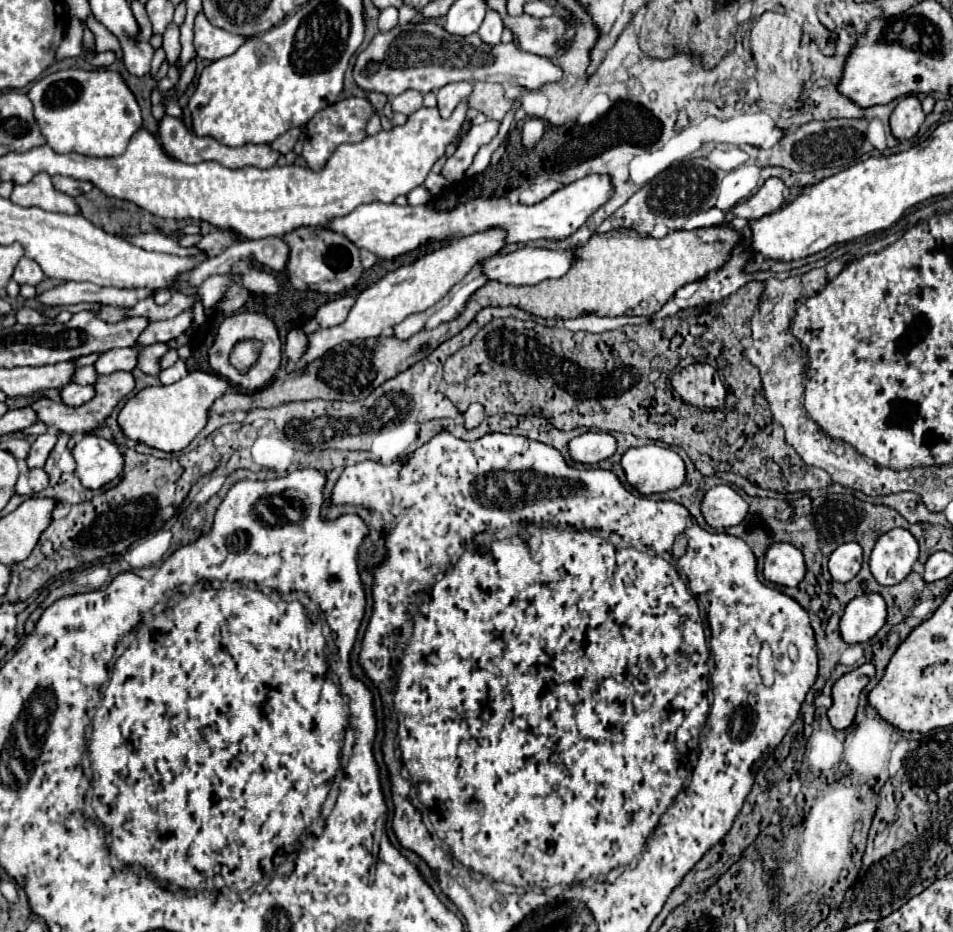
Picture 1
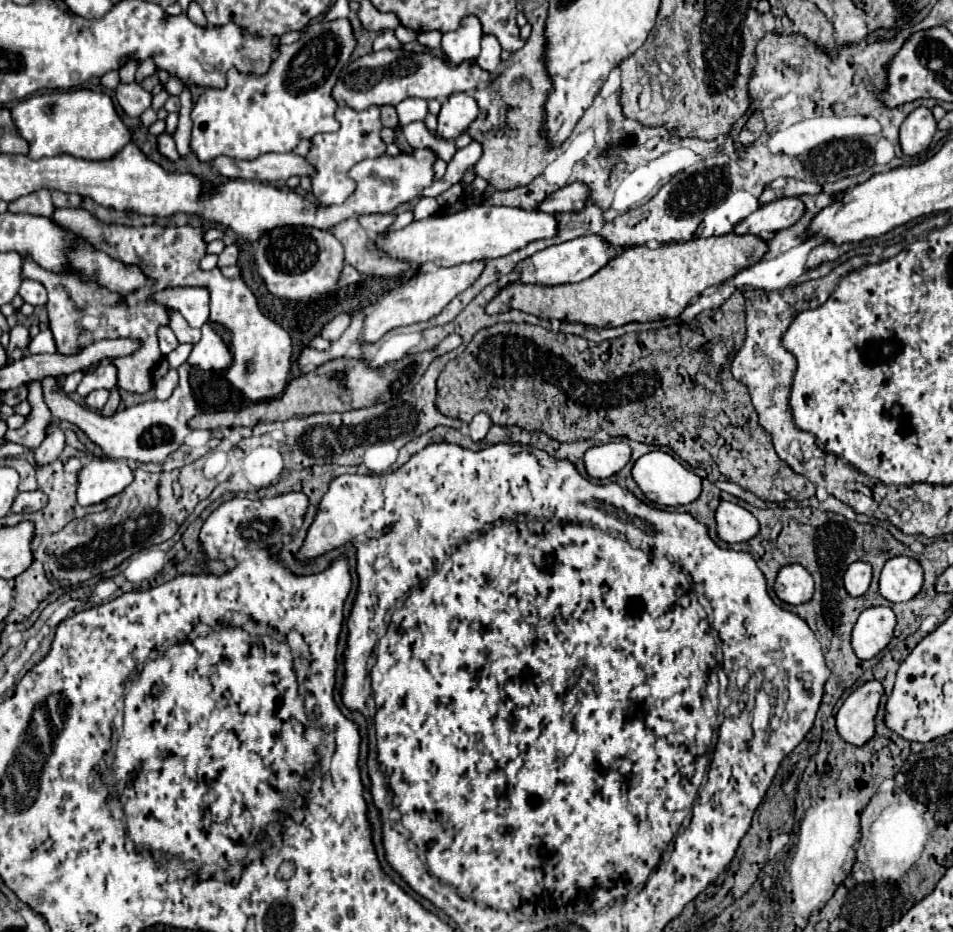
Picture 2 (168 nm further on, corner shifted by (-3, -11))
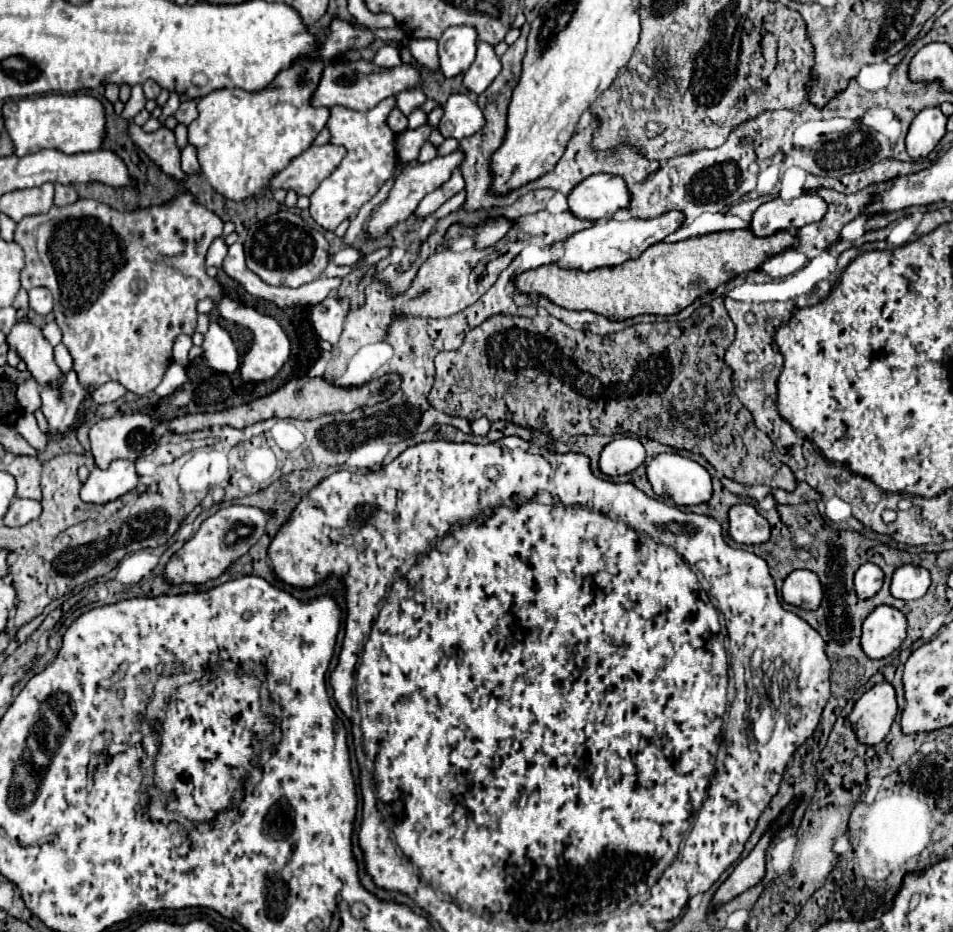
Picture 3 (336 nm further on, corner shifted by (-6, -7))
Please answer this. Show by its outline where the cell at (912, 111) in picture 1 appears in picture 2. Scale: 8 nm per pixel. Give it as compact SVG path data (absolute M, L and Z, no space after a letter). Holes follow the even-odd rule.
M924 106L916 108L900 128L900 146L908 156L916 156L928 148L936 132L936 120Z

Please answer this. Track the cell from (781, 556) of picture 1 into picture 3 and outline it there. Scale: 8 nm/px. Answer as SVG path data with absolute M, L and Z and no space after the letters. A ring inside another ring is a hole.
M793 570L781 588L783 600L787 604L805 608L805 610L813 610L817 608L817 604L821 604L821 582L817 580L817 574L813 574L811 570Z

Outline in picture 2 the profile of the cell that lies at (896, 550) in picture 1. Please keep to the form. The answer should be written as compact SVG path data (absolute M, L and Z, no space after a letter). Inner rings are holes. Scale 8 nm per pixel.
M896 556L890 558L880 574L880 594L890 602L912 600L922 588L924 572L918 560Z

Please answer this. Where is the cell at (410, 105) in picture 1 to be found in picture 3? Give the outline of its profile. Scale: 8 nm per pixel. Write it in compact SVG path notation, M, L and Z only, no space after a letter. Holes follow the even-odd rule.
M413 88L413 90L409 90L409 92L397 94L397 108L399 108L405 116L409 116L415 108L421 108L425 100L427 100L427 96L423 94L423 90L421 90L421 88Z

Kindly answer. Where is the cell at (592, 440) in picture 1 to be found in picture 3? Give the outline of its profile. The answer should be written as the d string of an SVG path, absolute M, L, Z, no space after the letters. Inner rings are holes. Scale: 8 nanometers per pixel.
M617 438L609 442L599 456L599 468L607 476L619 476L635 470L645 462L645 448L637 438Z

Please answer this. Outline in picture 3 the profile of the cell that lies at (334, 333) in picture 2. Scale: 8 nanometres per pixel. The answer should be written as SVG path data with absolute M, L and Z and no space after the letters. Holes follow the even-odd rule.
M325 298L321 304L317 304L311 312L311 324L319 338L335 344L343 332L347 310L341 306L335 298Z

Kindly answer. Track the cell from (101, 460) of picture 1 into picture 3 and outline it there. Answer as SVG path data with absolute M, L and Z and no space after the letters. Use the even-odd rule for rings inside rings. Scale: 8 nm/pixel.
M113 460L109 468L93 468L81 488L81 500L91 504L107 504L137 486L137 472L131 460Z

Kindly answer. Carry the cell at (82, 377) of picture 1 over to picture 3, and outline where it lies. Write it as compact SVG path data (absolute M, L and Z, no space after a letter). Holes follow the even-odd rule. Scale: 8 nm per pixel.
M59 344L59 346L55 348L55 362L57 362L57 366L59 366L65 374L73 370L73 358L71 358L71 354L67 352L67 348L65 348L63 344Z

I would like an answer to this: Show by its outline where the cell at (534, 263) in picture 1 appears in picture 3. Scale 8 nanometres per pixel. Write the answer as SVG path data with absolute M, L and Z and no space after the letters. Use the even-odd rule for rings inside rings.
M667 212L665 216L653 218L653 220L599 220L587 230L579 230L571 234L567 240L563 240L563 258L559 258L555 264L565 270L581 270L589 272L603 266L617 266L627 260L635 260L645 252L651 244L665 240L669 234L673 234L683 222L681 212Z

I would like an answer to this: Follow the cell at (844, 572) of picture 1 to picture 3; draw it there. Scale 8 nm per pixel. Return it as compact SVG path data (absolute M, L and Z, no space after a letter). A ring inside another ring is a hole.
M867 562L855 572L855 592L859 598L873 598L883 584L883 572L879 566Z

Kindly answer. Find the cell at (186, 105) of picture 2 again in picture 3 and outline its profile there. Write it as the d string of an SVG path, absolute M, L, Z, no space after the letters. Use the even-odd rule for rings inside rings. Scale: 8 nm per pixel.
M187 144L187 146L181 150L181 168L183 168L185 172L189 172L189 174L197 172L197 168L199 168L197 152L195 152L195 148L193 148L191 144Z

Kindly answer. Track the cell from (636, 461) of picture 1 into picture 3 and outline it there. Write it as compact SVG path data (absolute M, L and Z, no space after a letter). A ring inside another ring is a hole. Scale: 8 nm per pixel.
M657 454L647 464L647 478L653 492L671 500L677 506L693 506L711 498L711 476L709 472L681 454Z

